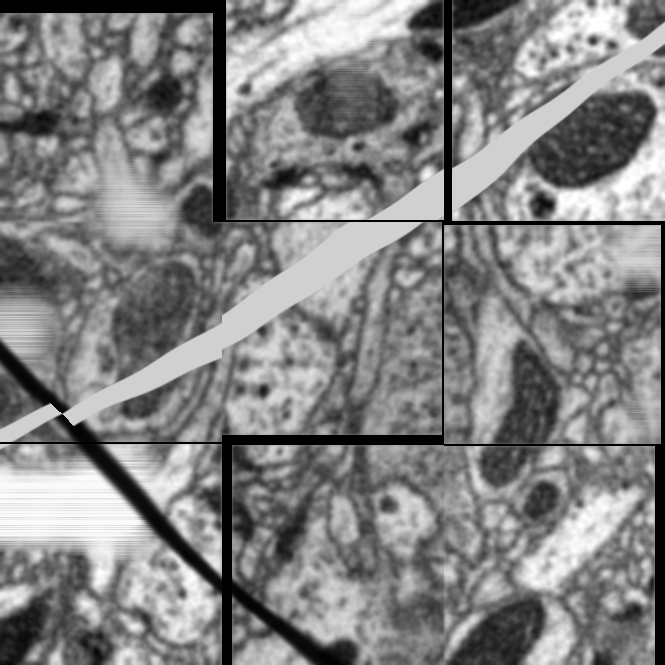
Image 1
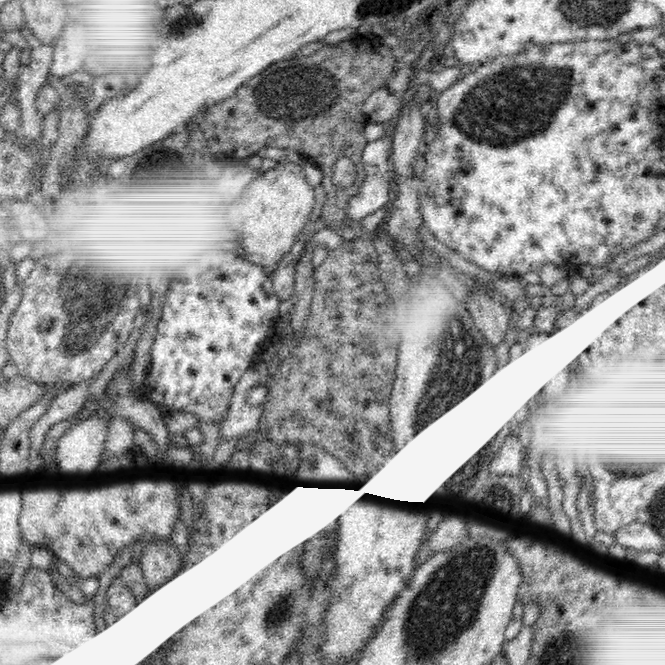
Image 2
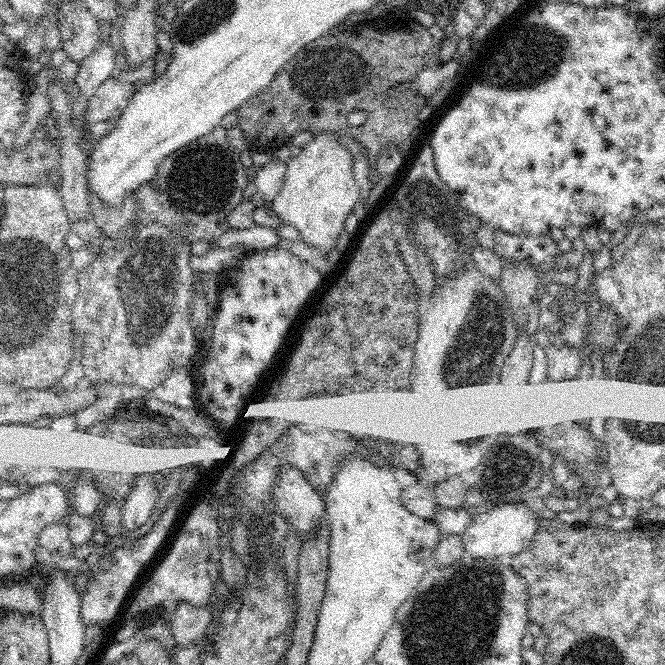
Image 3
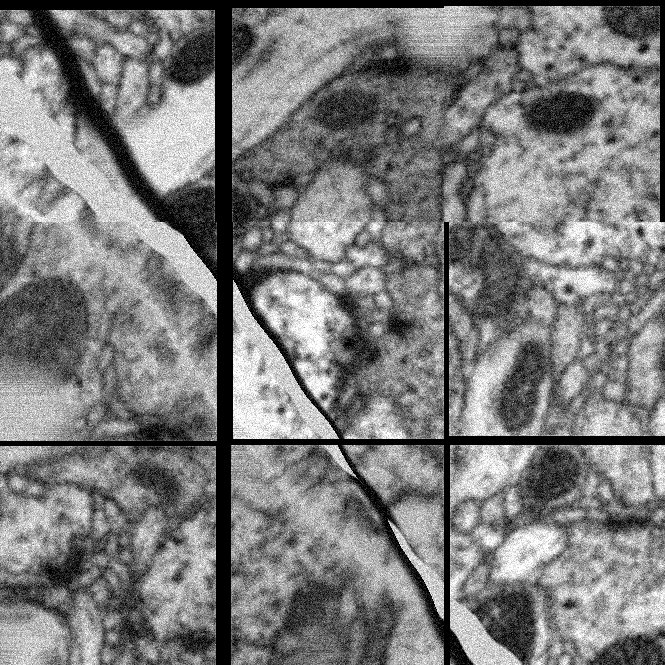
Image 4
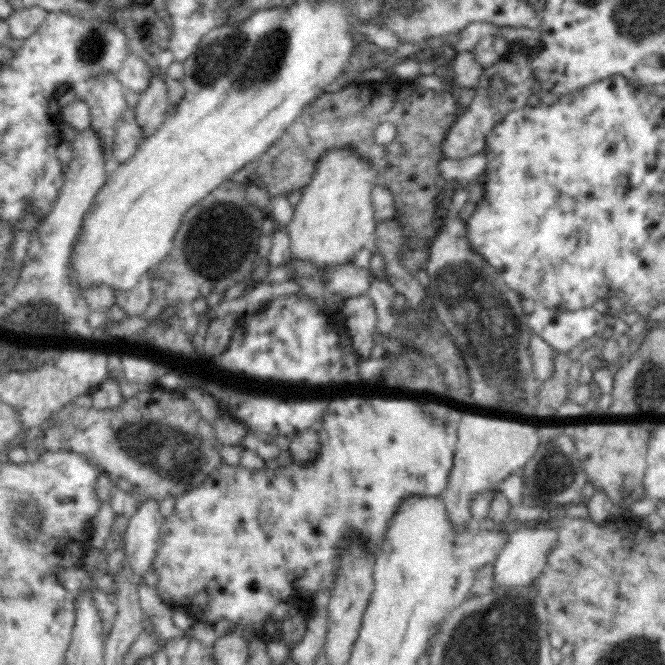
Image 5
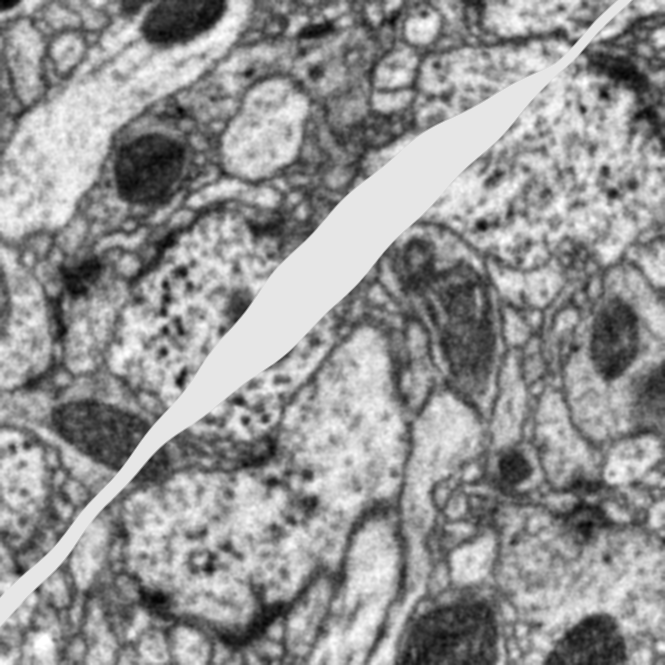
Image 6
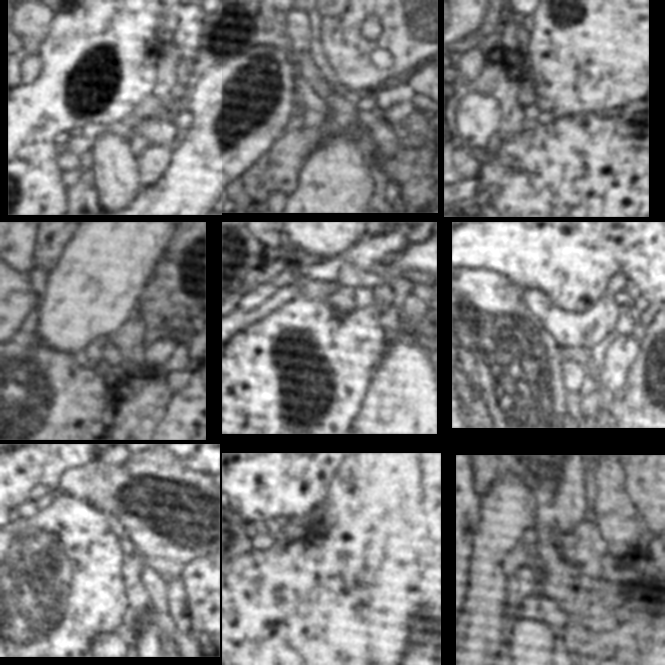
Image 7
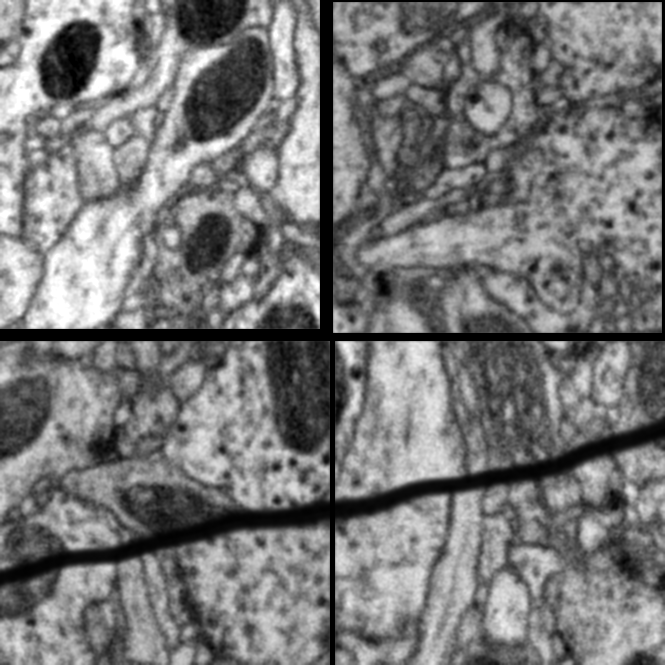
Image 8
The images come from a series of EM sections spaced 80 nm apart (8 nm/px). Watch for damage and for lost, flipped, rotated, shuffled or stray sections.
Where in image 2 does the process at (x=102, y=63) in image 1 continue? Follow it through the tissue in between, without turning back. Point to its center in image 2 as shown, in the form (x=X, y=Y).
(x=72, y=49)

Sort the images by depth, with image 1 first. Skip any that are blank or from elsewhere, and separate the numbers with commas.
1, 2, 3, 4, 5, 6, 7, 8

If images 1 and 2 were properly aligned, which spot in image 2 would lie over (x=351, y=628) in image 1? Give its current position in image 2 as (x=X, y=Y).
(x=307, y=567)

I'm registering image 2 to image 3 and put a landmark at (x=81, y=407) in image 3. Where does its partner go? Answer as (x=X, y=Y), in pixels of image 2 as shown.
(x=15, y=403)

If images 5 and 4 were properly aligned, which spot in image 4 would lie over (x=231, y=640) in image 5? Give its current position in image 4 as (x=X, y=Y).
(x=241, y=664)

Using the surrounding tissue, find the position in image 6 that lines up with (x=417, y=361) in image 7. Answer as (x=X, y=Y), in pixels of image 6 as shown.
(x=381, y=314)

